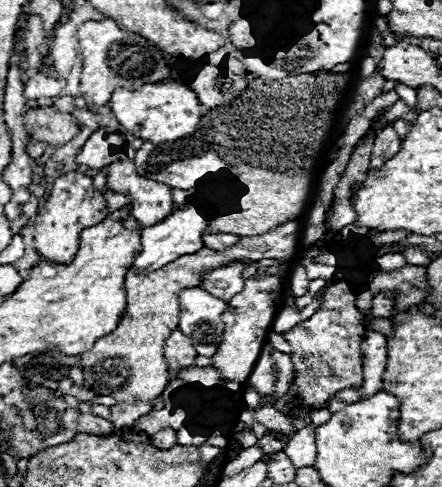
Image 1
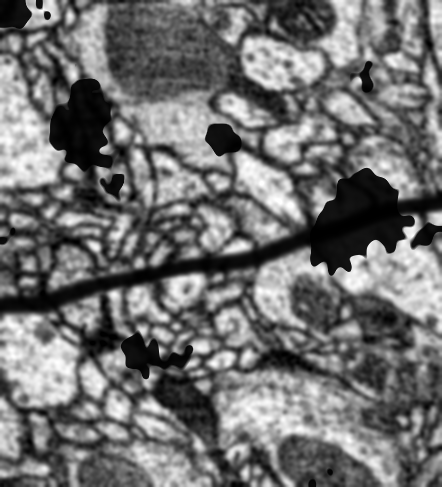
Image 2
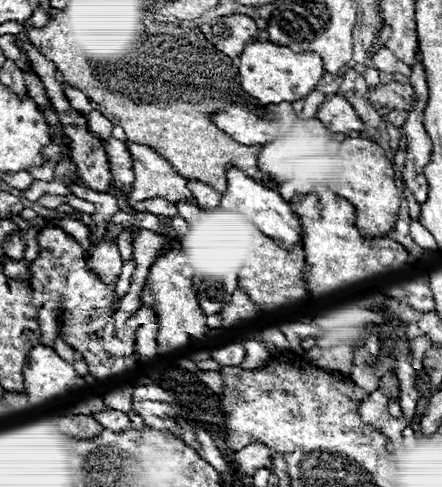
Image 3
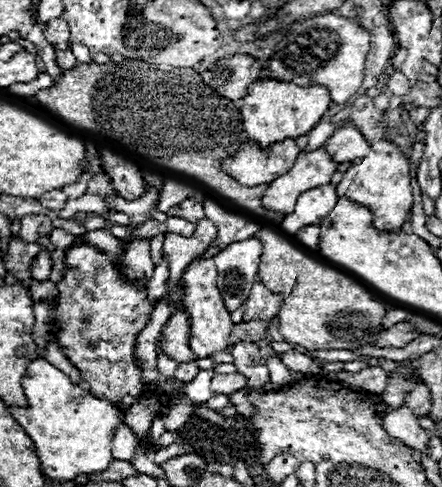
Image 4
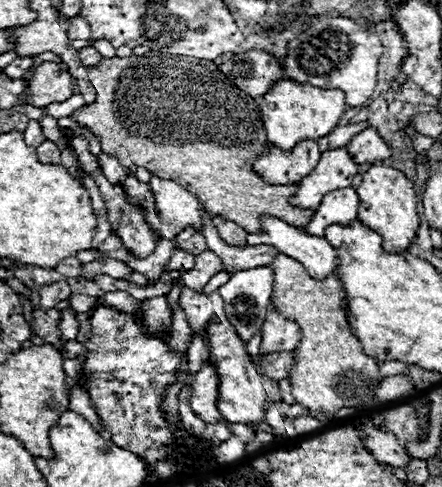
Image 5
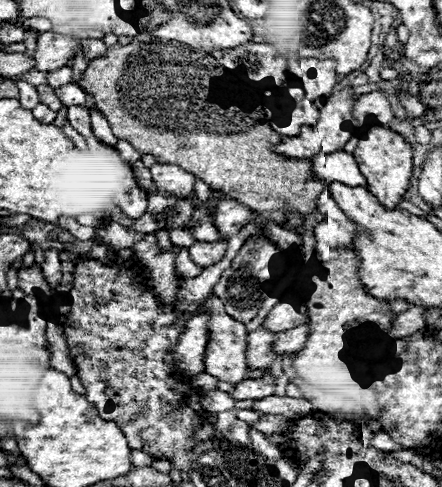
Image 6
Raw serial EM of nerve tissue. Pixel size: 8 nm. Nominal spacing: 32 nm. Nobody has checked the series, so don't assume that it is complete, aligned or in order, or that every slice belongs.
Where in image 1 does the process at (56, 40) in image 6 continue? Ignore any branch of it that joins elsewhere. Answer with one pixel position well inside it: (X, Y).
(408, 63)

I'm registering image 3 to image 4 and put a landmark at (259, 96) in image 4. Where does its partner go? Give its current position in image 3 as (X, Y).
(257, 56)

